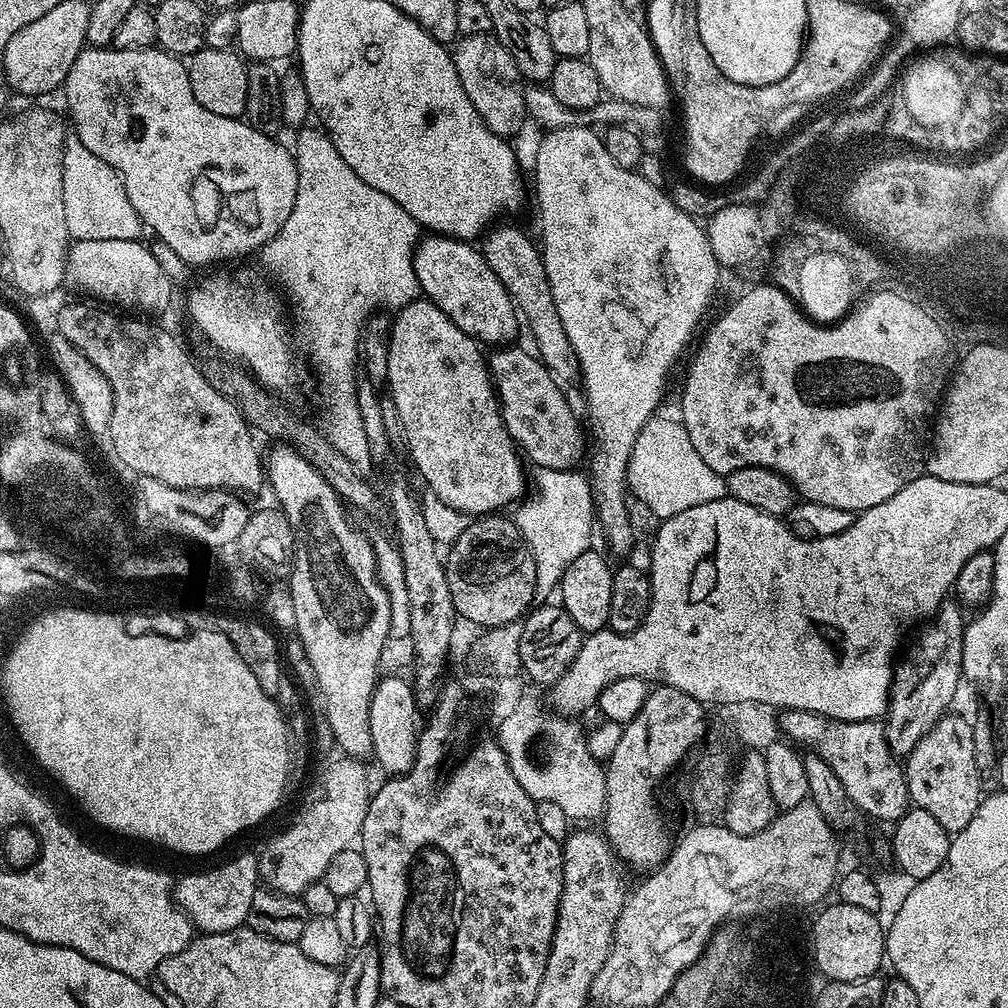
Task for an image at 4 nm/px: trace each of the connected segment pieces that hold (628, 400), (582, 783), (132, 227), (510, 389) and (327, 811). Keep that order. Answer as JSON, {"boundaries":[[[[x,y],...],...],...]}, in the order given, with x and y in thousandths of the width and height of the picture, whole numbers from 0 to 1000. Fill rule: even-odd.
{"boundaries":[[[[568,125],[566,127],[549,127],[539,132],[536,144],[532,147],[532,206],[536,209],[536,234],[538,253],[542,264],[542,276],[546,280],[546,292],[550,292],[550,304],[554,304],[554,315],[558,315],[558,323],[562,326],[562,335],[565,335],[565,343],[569,343],[569,351],[573,351],[575,360],[574,376],[579,377],[579,393],[583,396],[583,413],[587,416],[585,433],[591,436],[591,445],[586,445],[587,497],[591,503],[593,524],[599,527],[599,536],[603,544],[611,552],[619,552],[627,544],[627,512],[623,509],[625,487],[622,478],[622,464],[629,446],[630,436],[641,419],[652,412],[651,404],[659,393],[659,384],[663,381],[663,372],[671,361],[671,356],[679,349],[683,340],[688,340],[687,332],[710,290],[710,281],[714,278],[716,265],[709,258],[708,249],[695,219],[683,214],[668,200],[666,193],[658,186],[651,186],[641,181],[634,171],[613,165],[605,153],[601,153],[601,145],[594,130],[586,126]]],[[[520,706],[520,710],[512,714],[512,722],[500,722],[500,738],[496,742],[506,756],[506,764],[510,764],[510,772],[514,772],[514,780],[518,780],[518,784],[522,784],[522,788],[526,788],[529,794],[537,799],[549,798],[567,813],[598,811],[601,805],[600,759],[583,750],[584,735],[581,730],[571,730],[571,726],[563,722],[563,712],[550,708],[544,714],[544,718],[548,718],[548,722],[544,722],[544,726],[548,726],[548,734],[542,738],[544,755],[540,759],[531,758],[524,751],[524,744],[534,734],[532,722],[540,722],[540,718],[536,718],[540,711],[532,710],[532,706]],[[516,726],[520,726],[520,734],[516,734]]],[[[74,133],[63,136],[62,157],[62,205],[65,210],[67,233],[72,239],[121,240],[139,238],[141,223],[129,196],[125,193],[123,178],[97,153],[92,153]]],[[[493,344],[489,348],[492,350],[483,354],[484,369],[488,372],[488,382],[492,384],[492,393],[496,397],[500,426],[506,431],[509,441],[523,455],[525,452],[532,464],[570,465],[574,461],[571,459],[581,452],[580,426],[579,429],[575,426],[575,417],[546,366],[525,346],[524,350],[522,346],[512,344]]],[[[337,750],[322,759],[290,817],[274,828],[255,850],[259,872],[273,885],[297,889],[304,879],[320,872],[327,854],[356,832],[366,803],[369,779],[364,759],[352,751]]]]}

